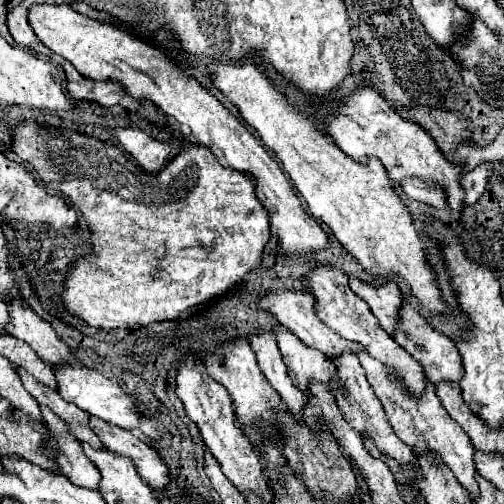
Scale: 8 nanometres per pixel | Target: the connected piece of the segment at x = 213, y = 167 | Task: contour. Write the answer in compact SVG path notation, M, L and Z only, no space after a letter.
M25 121L17 125L13 133L11 149L23 161L31 161L39 177L59 177L59 191L67 199L75 199L75 207L79 207L85 221L89 221L91 258L83 258L69 271L63 293L67 309L85 323L99 329L139 329L155 321L179 319L193 305L223 295L233 283L243 279L245 271L261 263L261 253L271 239L271 229L269 213L255 197L255 179L249 173L219 165L205 145L185 139L183 151L177 153L161 173L147 175L115 145L105 145L73 129L43 127Z

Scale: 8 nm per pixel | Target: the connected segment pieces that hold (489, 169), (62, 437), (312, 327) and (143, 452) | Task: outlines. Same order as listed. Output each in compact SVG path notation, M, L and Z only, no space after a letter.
M483 163L481 167L475 167L473 171L467 171L463 177L461 177L461 185L465 187L467 195L465 195L465 203L475 203L483 191L485 191L485 185L487 185L487 179L489 175L495 171L495 165L493 163Z
M41 405L41 415L47 423L47 429L55 435L59 445L59 469L61 475L65 475L73 485L99 491L99 469L91 465L91 459L85 457L81 441L77 437L71 437L71 431L67 429L65 421L59 421L51 409Z
M273 291L273 293L267 293L261 303L259 303L261 309L265 311L271 311L279 323L283 327L287 327L293 335L297 335L299 341L307 343L309 347L313 349L319 349L321 353L327 355L327 359L333 363L335 357L341 357L343 353L363 353L363 345L357 345L355 341L347 341L343 337L339 337L335 331L327 329L327 325L323 325L323 321L319 321L317 313L315 313L315 303L313 303L313 295L311 293L301 293L301 291Z
M91 417L91 427L105 443L107 449L111 449L113 453L125 455L135 463L139 475L143 477L143 481L147 481L151 489L161 489L161 491L167 489L169 477L171 477L169 467L147 441L139 439L127 429L105 423L103 419L97 419L97 417Z

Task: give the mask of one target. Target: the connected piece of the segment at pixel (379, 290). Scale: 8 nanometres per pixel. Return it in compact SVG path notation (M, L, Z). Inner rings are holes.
M355 277L349 279L349 285L351 285L351 291L371 307L371 311L379 319L379 325L383 327L383 331L391 333L391 337L393 337L395 325L401 315L401 305L403 305L399 287L395 283L387 283L383 287L373 287Z

